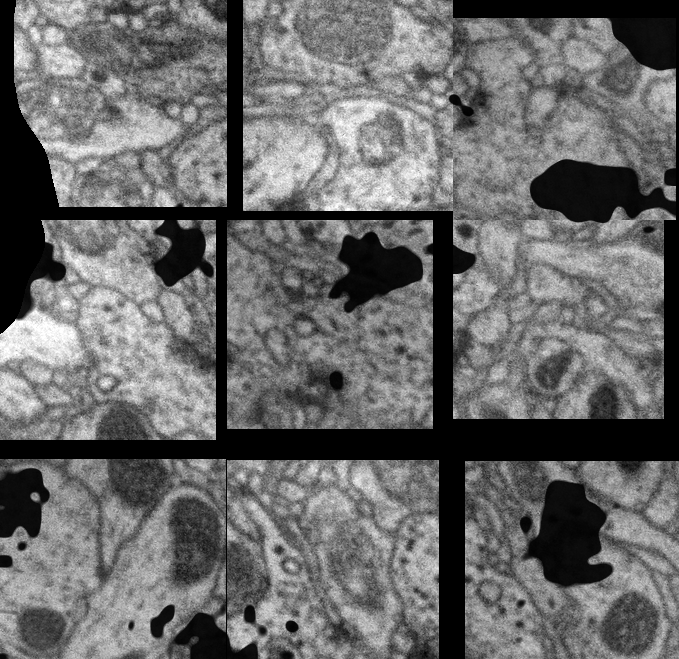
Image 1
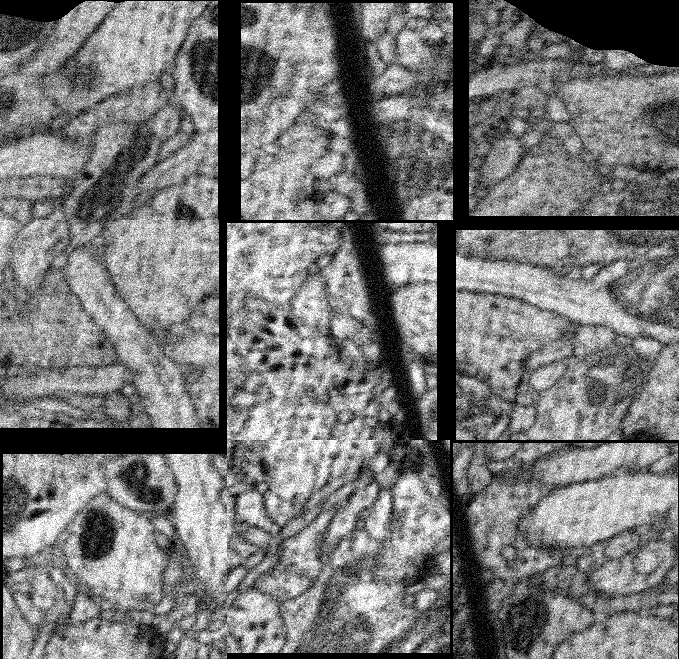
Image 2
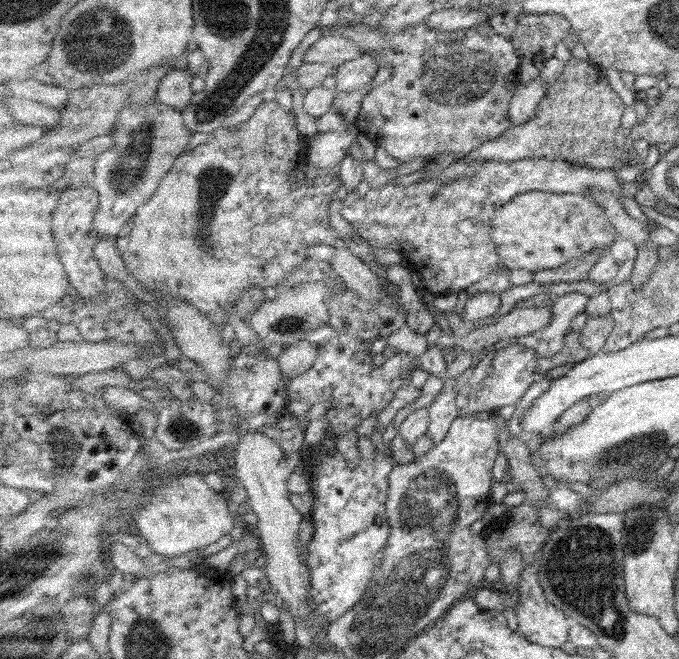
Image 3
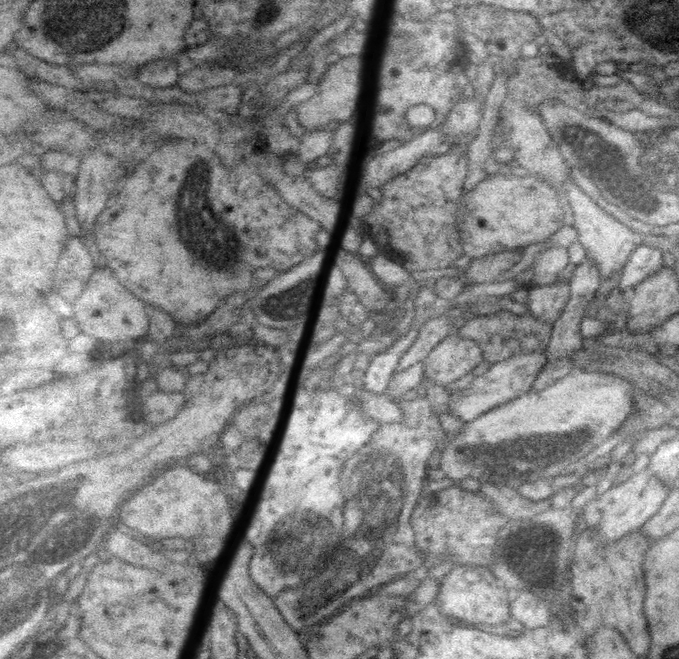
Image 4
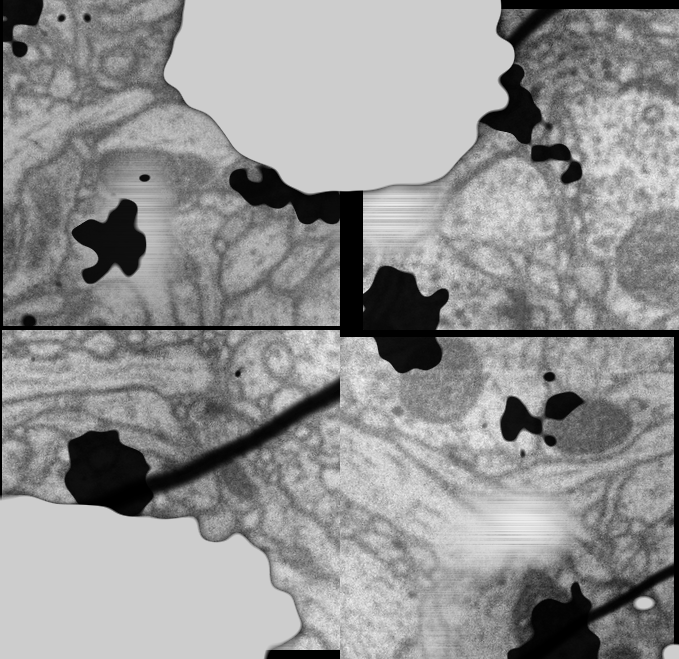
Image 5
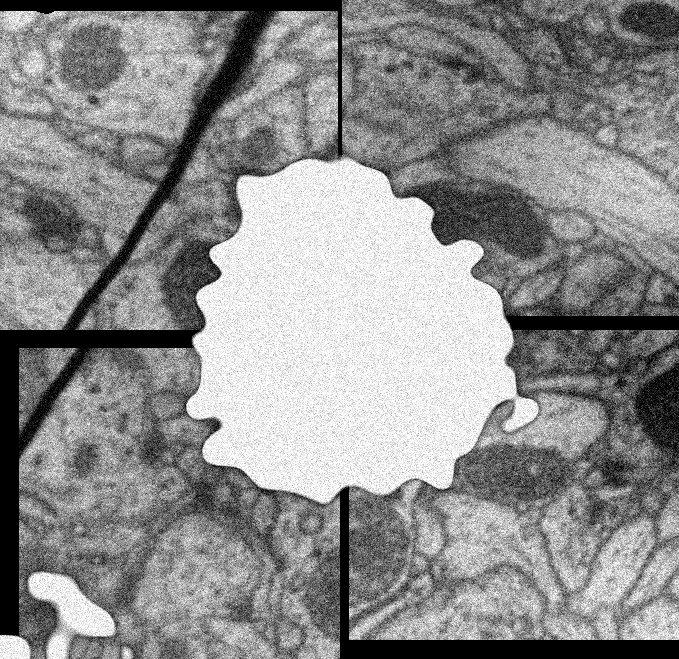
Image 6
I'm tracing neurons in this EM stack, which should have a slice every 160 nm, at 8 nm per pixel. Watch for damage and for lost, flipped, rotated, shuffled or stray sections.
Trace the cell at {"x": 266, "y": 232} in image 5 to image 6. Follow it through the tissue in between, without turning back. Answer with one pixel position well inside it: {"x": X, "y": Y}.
{"x": 620, "y": 565}

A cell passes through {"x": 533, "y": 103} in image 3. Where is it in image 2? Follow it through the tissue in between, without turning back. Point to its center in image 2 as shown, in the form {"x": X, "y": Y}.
{"x": 508, "y": 153}

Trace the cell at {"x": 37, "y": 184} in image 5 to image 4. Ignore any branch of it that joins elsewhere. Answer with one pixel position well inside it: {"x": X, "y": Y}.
{"x": 382, "y": 483}

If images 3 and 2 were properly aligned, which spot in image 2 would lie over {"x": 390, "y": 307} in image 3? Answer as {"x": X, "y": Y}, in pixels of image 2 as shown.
{"x": 354, "y": 374}

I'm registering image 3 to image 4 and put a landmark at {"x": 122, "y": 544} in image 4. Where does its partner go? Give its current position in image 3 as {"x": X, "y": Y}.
{"x": 151, "y": 569}

